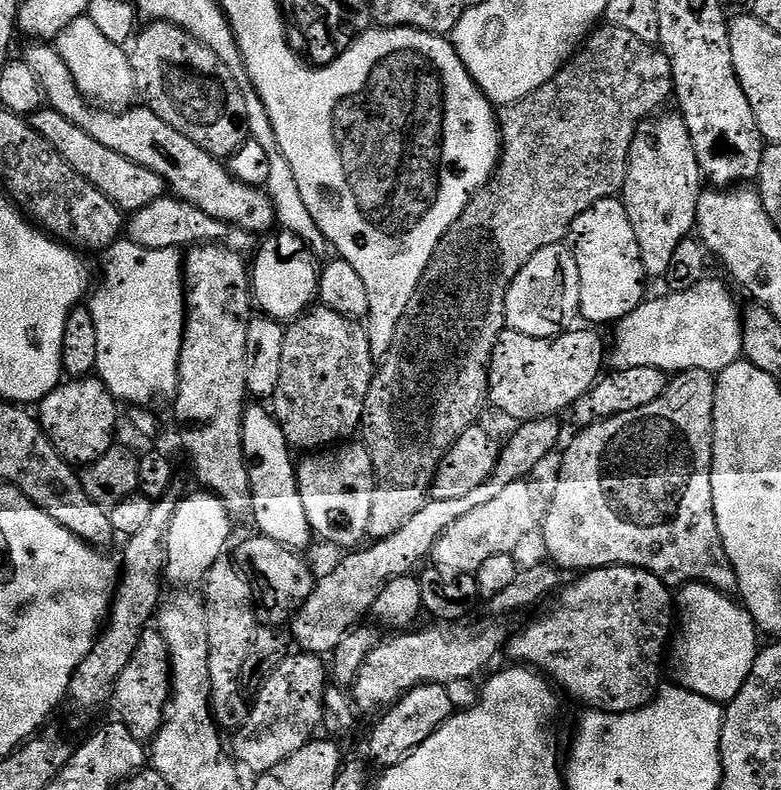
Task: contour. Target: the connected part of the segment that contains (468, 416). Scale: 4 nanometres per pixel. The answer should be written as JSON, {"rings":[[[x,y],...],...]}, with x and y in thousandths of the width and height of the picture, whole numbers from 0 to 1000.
{"rings":[[[768,33],[746,52],[745,59],[717,87],[717,92],[704,104],[699,104],[699,109],[684,114],[684,119],[668,124],[662,132],[647,132],[639,138],[640,205],[635,209],[635,216],[630,219],[624,233],[606,248],[604,254],[597,261],[592,276],[586,276],[586,281],[581,281],[581,286],[576,286],[576,291],[569,297],[563,310],[558,313],[551,337],[540,347],[538,361],[530,367],[530,372],[510,408],[504,433],[496,448],[485,457],[481,473],[476,477],[476,487],[469,499],[461,542],[464,543],[464,552],[466,547],[464,561],[471,568],[474,585],[479,585],[479,600],[481,601],[479,646],[471,672],[471,677],[478,685],[493,684],[504,676],[510,676],[510,671],[515,671],[515,666],[520,666],[520,661],[525,661],[525,656],[530,656],[530,651],[535,651],[535,646],[540,646],[540,641],[548,638],[553,611],[561,600],[561,590],[566,585],[566,580],[571,580],[576,565],[581,565],[581,559],[586,559],[586,554],[592,554],[592,549],[597,549],[597,544],[611,541],[613,532],[609,530],[618,524],[620,515],[622,518],[626,515],[625,461],[630,456],[630,444],[638,433],[638,428],[648,418],[650,404],[648,372],[653,367],[658,352],[668,342],[668,337],[673,337],[673,332],[679,332],[679,327],[684,327],[684,322],[689,322],[711,309],[723,308],[735,276],[740,276],[740,271],[755,266],[755,261],[761,261],[761,256],[777,253],[798,244],[802,220],[804,219],[807,185],[814,173],[816,162],[836,144],[844,143],[849,138],[845,135],[854,127],[859,128],[862,122],[860,90],[858,89],[854,66],[846,63],[839,56],[822,53],[822,48],[812,48],[812,43],[807,43],[807,38]]]}

